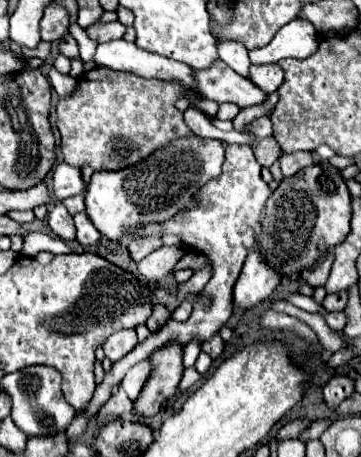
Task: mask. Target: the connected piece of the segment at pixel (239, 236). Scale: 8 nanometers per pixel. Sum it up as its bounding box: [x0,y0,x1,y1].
[66,144,270,440]

